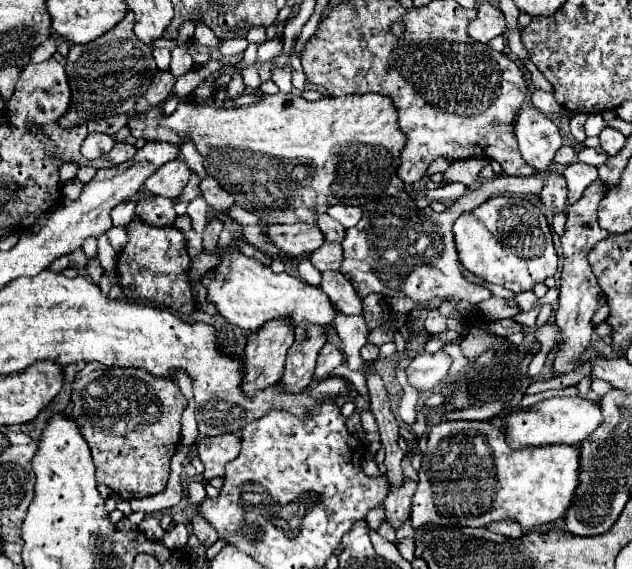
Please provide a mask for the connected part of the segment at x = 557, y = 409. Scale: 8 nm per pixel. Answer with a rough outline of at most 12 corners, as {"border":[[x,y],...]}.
{"border":[[555,396],[507,416],[513,448],[579,444],[603,422],[597,402]]}

